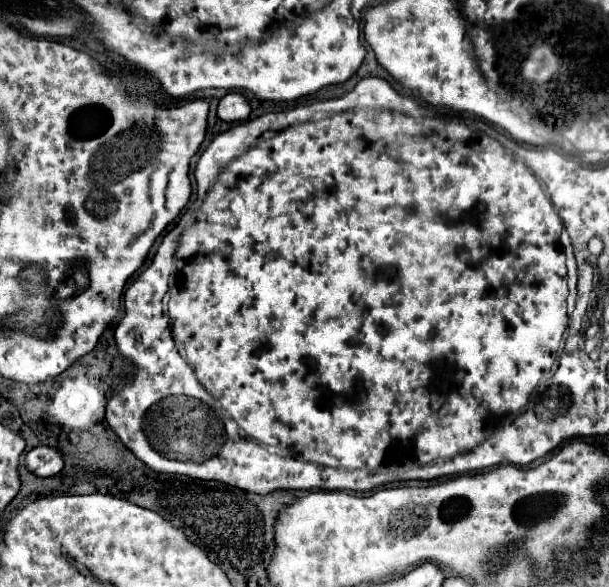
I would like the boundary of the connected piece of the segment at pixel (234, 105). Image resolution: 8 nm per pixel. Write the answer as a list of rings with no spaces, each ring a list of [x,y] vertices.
[[[227,94],[221,98],[219,106],[217,106],[217,116],[223,120],[223,122],[235,122],[235,120],[245,120],[249,116],[251,108],[249,108],[249,102],[245,96],[241,94]]]

